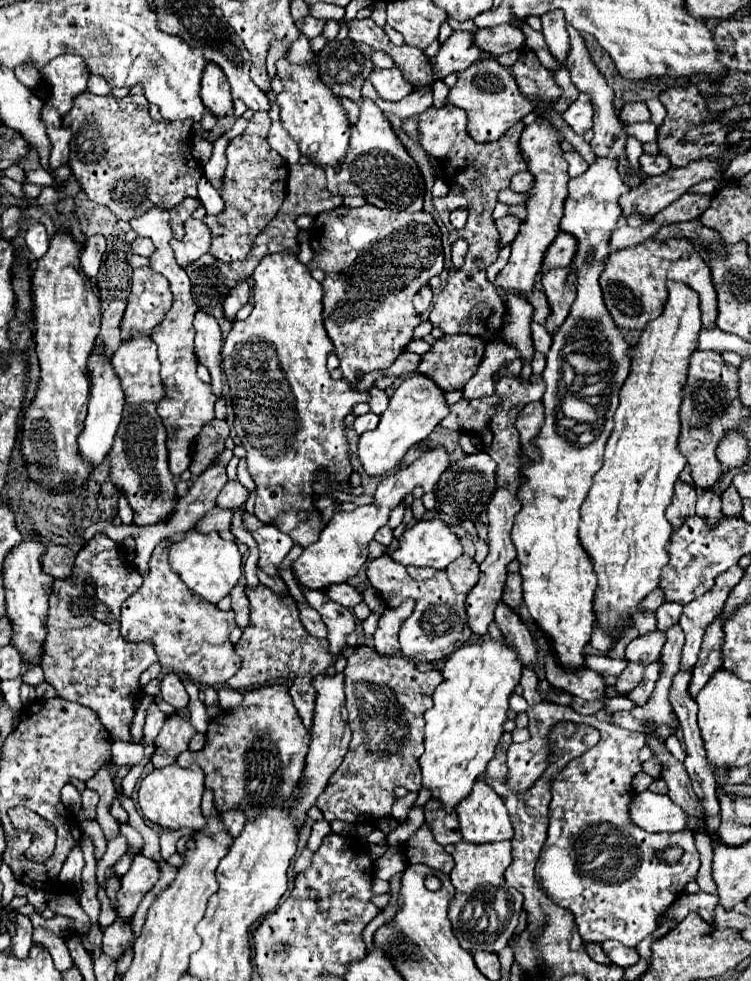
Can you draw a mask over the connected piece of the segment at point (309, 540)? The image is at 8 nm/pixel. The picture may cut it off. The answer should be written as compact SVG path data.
M276 253L276 255L268 255L264 257L258 267L254 269L254 309L252 313L248 315L248 319L244 321L236 321L232 325L232 331L228 333L226 341L224 341L224 365L226 365L226 377L228 377L228 385L230 385L230 393L232 393L232 401L234 401L234 413L236 413L236 419L234 419L234 429L236 429L236 435L240 437L242 441L242 447L246 449L246 459L248 459L248 467L250 467L250 473L256 481L256 489L258 489L258 495L256 495L256 517L266 523L266 525L274 525L278 527L280 531L284 531L286 535L292 537L294 543L302 545L302 547L308 547L312 545L320 531L324 529L324 519L322 519L322 511L316 507L316 501L314 501L314 491L312 491L312 485L318 481L316 473L318 469L324 469L328 471L330 479L332 481L348 481L350 475L352 475L352 465L350 465L350 449L348 449L348 441L346 441L346 425L344 425L344 417L352 411L354 405L358 403L366 403L370 399L370 393L368 391L356 391L352 389L348 383L344 381L334 381L330 377L330 371L326 369L326 357L328 353L334 349L332 347L332 341L328 339L326 335L326 329L324 329L324 323L322 323L322 285L310 275L310 271L306 269L306 265L302 265L298 261L296 255L290 255L290 253Z

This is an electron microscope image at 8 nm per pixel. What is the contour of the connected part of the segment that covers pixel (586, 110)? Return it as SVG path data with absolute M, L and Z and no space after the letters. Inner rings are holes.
M581 92L580 97L570 104L562 117L576 135L584 135L592 127L592 115L594 115L594 109L588 94Z

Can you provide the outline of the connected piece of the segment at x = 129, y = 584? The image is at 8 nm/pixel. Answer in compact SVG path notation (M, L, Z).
M96 535L94 539L90 539L90 541L82 547L82 551L76 555L76 561L74 561L74 567L72 567L70 577L60 579L60 581L54 581L54 585L52 585L50 611L48 611L48 637L46 637L46 645L44 645L44 657L42 657L42 661L40 661L40 665L42 665L42 669L44 669L46 681L58 691L58 695L60 695L62 699L76 701L76 703L86 705L86 707L90 707L92 711L96 711L98 719L100 719L102 725L108 729L108 733L110 733L114 739L124 739L124 741L130 741L130 721L132 721L132 717L134 717L136 703L138 703L140 697L142 697L142 689L140 689L140 683L138 683L140 673L146 671L150 665L154 665L154 663L158 661L158 655L156 655L152 643L148 643L148 641L146 641L146 643L130 643L130 641L126 641L126 639L120 635L120 607L122 607L122 601L126 601L132 593L136 593L140 585L142 585L142 575L140 575L130 563L124 563L124 561L118 559L118 547L116 547L116 543L114 543L112 539L108 539L106 535Z

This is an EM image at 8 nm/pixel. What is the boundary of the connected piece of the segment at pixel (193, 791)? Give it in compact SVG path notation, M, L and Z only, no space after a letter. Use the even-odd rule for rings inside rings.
M170 765L164 769L154 769L146 775L138 789L138 805L146 819L166 829L200 829L206 825L206 819L200 811L200 799L204 793L204 773L198 765L182 769L178 765Z

